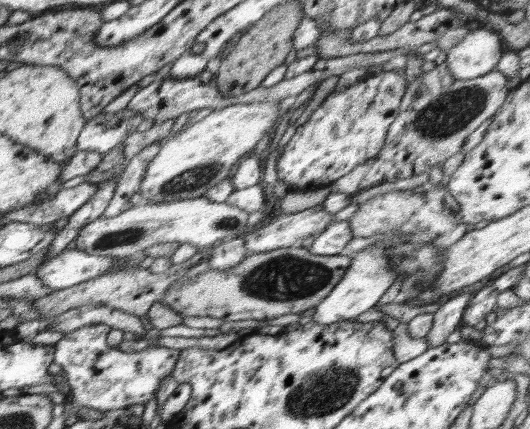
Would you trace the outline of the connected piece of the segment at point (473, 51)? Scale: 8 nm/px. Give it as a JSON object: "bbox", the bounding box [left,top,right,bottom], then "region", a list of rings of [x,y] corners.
{"bbox":[445,26,504,79],"region":[[[490,26],[468,32],[454,47],[445,52],[445,64],[456,79],[474,79],[496,70],[496,64],[504,53],[504,41]]]}

